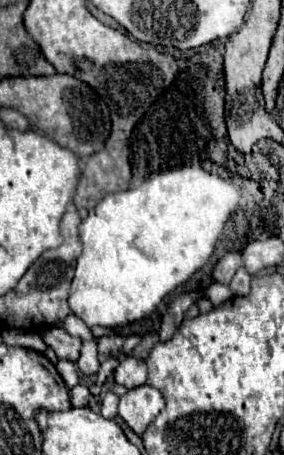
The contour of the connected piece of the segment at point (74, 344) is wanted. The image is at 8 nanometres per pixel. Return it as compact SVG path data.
M51 327L49 333L43 337L43 341L55 349L55 353L59 353L59 359L67 359L67 361L77 361L79 353L81 353L81 345L83 341L79 337L73 337L69 333L65 333L61 327Z

